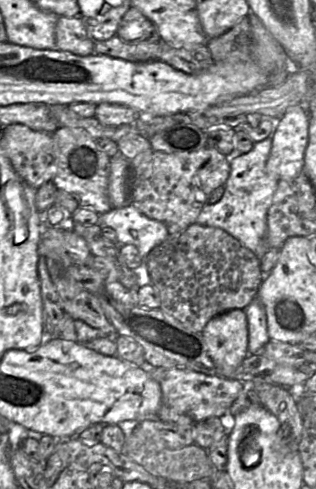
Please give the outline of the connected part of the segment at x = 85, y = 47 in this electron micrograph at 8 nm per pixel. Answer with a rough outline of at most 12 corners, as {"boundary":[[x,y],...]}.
{"boundary":[[59,16],[55,42],[60,51],[95,54],[83,16]]}

